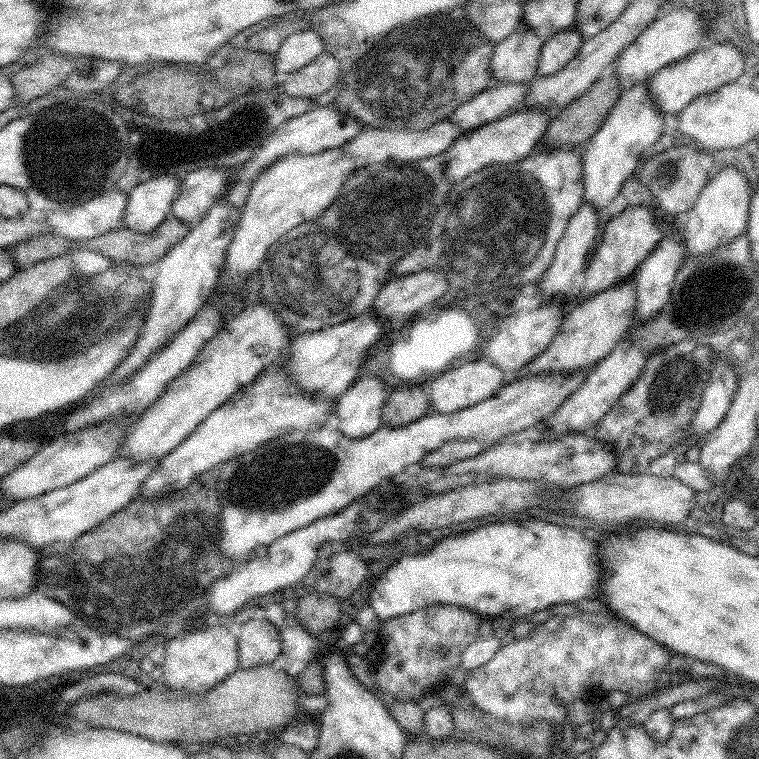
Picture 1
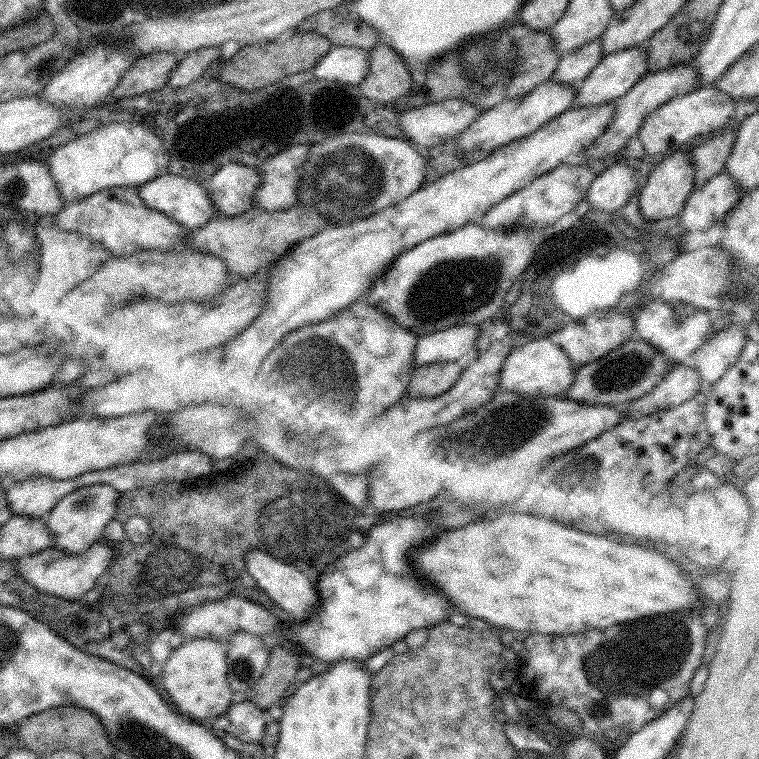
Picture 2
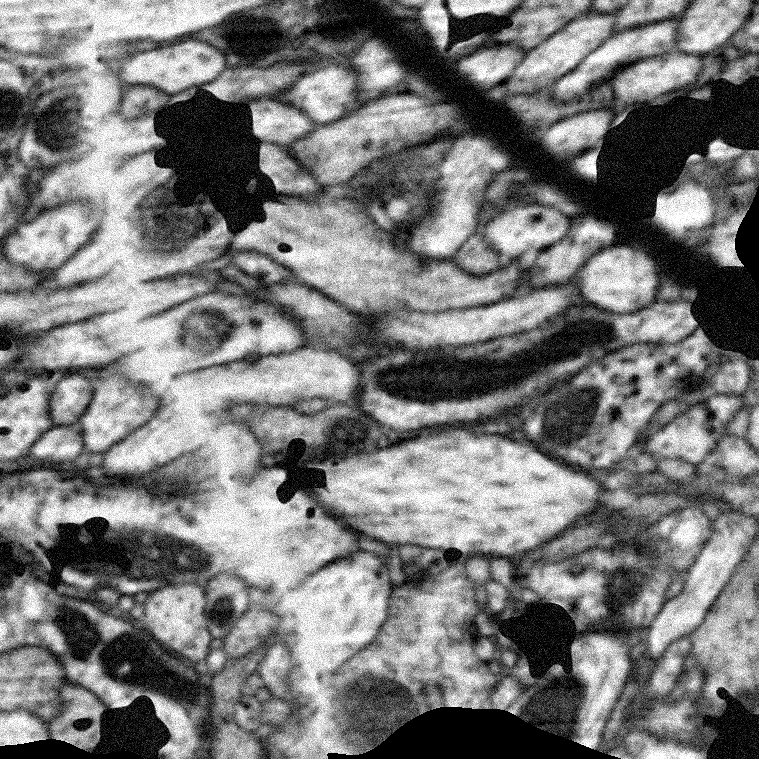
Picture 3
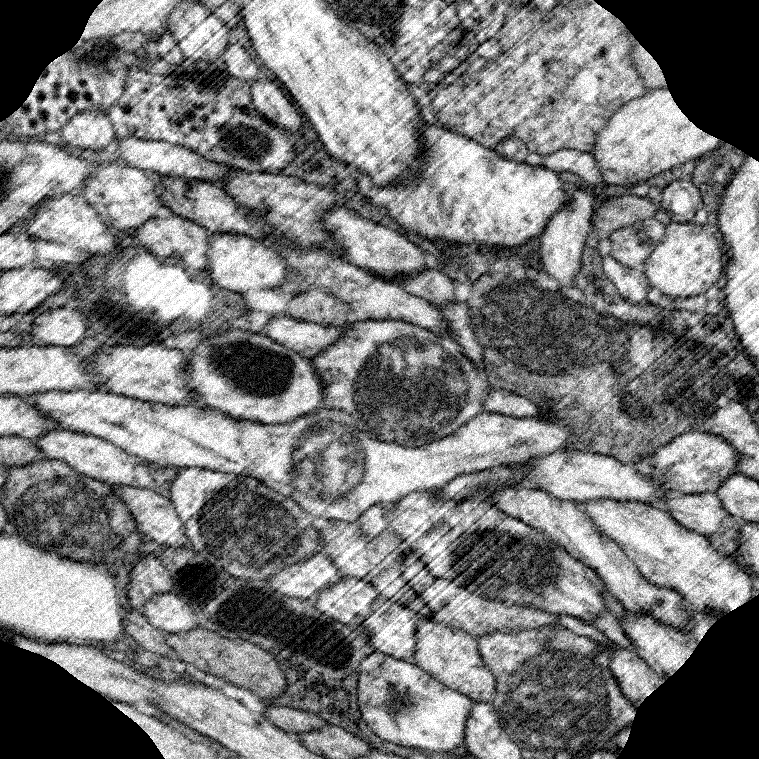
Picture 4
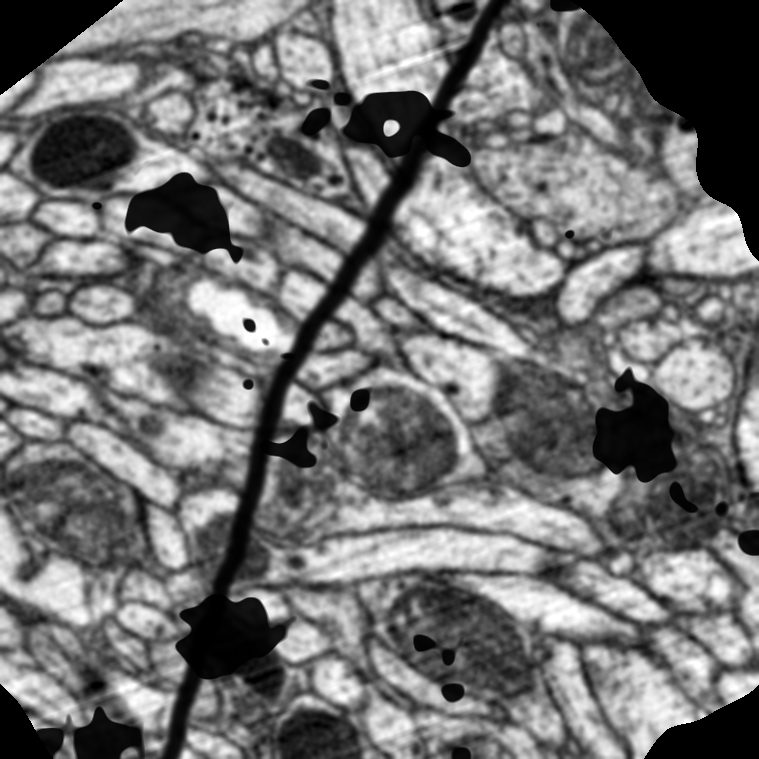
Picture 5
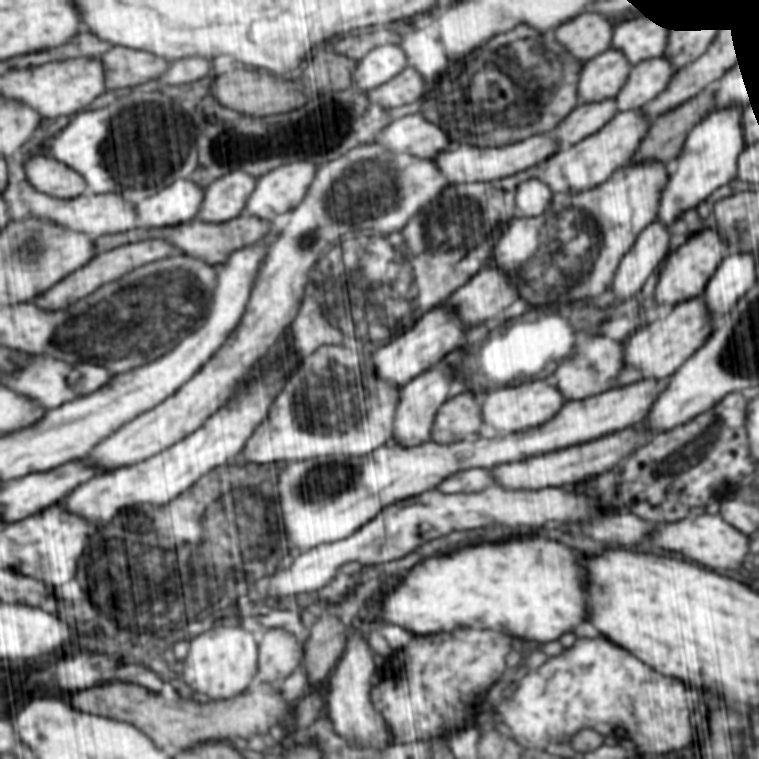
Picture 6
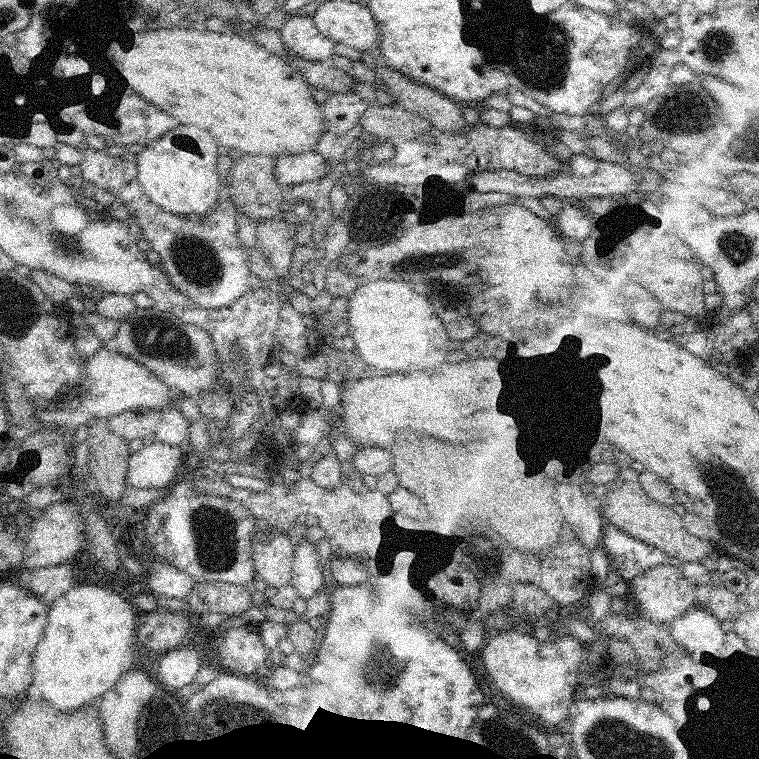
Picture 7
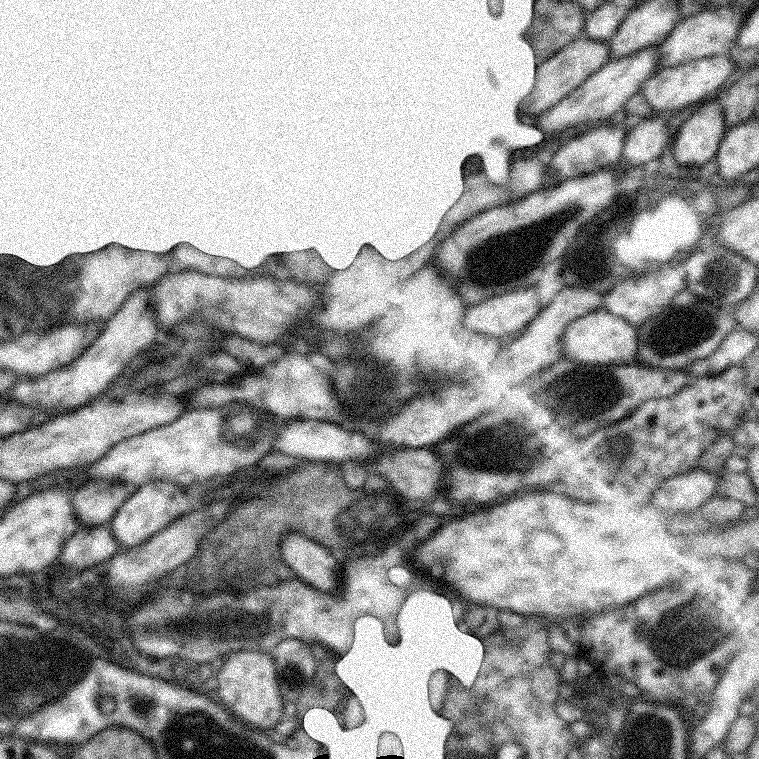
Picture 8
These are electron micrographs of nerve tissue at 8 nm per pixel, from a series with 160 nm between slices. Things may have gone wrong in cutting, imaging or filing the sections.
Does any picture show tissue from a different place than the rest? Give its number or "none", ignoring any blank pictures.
7

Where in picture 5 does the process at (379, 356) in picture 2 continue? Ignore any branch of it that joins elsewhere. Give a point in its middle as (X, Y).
(399, 434)

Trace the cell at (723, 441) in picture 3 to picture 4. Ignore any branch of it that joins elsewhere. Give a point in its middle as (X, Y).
(239, 65)

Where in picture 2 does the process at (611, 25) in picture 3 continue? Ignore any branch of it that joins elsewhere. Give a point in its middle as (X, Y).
(513, 121)

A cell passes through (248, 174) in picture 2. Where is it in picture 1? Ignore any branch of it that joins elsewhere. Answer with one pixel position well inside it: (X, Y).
(147, 208)

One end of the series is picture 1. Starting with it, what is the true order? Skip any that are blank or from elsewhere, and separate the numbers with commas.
1, 6, 5, 4, 2, 8, 3

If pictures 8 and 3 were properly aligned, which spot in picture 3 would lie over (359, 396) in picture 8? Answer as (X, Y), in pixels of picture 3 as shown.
(326, 308)

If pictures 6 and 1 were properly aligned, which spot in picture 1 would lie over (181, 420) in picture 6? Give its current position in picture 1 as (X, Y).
(141, 421)

